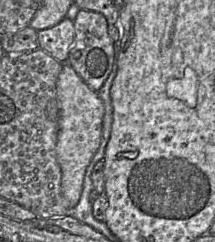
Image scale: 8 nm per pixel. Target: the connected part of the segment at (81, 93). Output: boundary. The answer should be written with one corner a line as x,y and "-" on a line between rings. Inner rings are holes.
62,63
56,83
59,105
56,157
61,169
61,192
70,209
79,202
86,169
99,148
102,136
104,105
98,93
88,87
68,63

